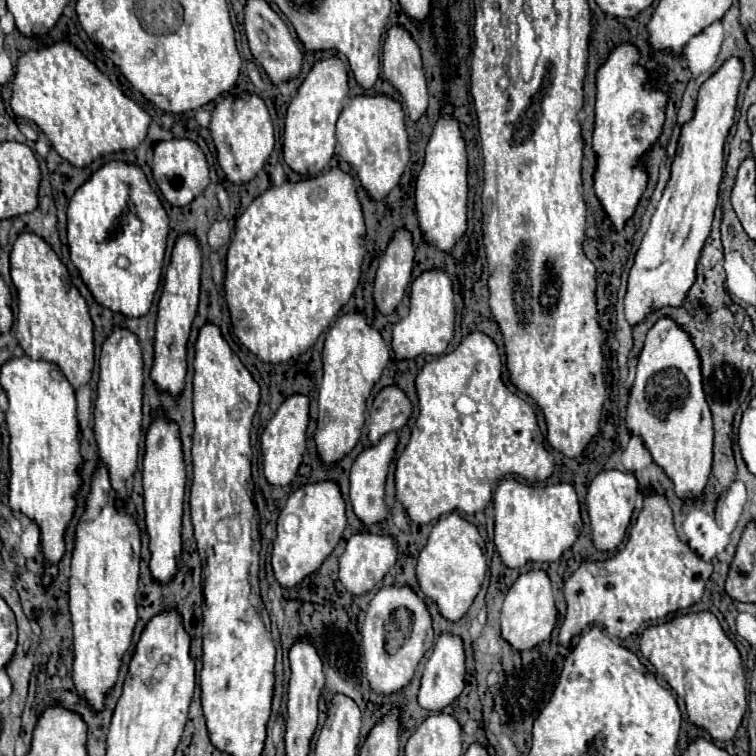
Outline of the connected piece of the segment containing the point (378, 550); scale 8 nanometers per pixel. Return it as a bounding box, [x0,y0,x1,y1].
[340,532,398,596]

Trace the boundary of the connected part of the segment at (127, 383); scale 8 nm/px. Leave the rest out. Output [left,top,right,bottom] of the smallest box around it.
[94,328,142,502]

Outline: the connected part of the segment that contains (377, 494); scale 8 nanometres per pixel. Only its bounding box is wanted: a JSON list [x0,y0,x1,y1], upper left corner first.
[350,432,398,524]

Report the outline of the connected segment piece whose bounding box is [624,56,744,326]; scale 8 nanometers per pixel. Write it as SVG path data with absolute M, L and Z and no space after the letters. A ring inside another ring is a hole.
M730 56L698 90L694 116L682 126L676 158L672 162L670 182L652 216L650 228L636 252L634 266L628 276L624 312L634 326L656 308L680 306L688 288L696 280L696 264L706 238L714 208L718 204L718 186L724 168L724 142L734 124L738 88L744 76L740 58Z

